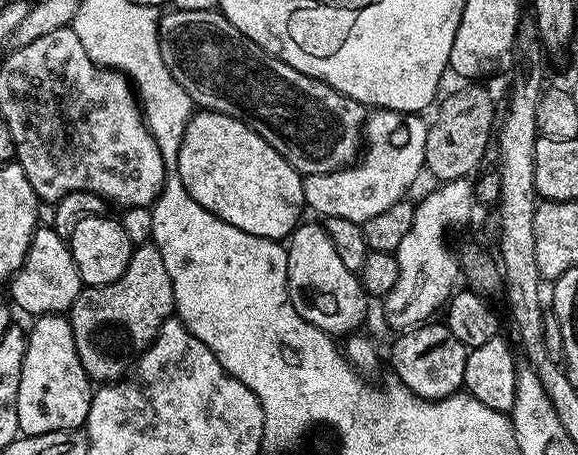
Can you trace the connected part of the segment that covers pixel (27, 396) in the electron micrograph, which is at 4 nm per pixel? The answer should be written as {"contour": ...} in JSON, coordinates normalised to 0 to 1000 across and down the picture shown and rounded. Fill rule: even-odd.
{"contour":[[[74,690],[61,697],[57,708],[59,719],[50,719],[45,736],[42,800],[35,809],[31,943],[40,956],[144,943],[163,877],[163,857],[157,831],[145,818],[145,800],[138,800],[138,782],[131,774],[131,747],[125,738],[119,697],[104,690]]]}

